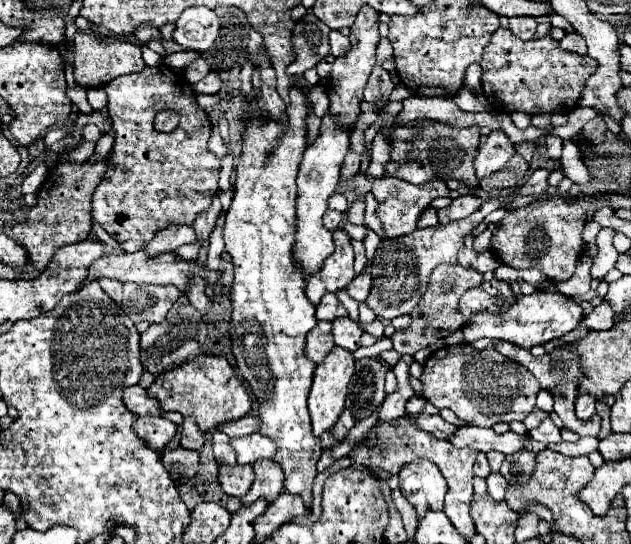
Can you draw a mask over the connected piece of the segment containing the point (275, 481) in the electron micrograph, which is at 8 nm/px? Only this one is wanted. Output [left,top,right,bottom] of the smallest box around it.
[242,460,284,504]

